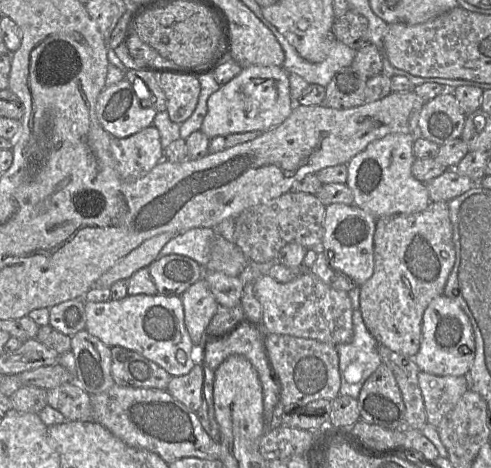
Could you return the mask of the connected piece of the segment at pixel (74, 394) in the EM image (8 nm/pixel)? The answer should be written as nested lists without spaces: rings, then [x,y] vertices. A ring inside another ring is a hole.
[[[73,382],[46,390],[46,401],[68,421],[93,421],[90,395]]]

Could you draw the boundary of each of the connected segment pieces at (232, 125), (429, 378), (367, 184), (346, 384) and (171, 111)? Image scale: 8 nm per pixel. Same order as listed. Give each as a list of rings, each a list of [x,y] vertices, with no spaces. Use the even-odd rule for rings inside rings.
[[[251,65],[242,68],[237,76],[209,96],[207,114],[200,131],[209,139],[250,131],[267,132],[278,127],[289,117],[294,104],[290,96],[289,73],[282,66]]]
[[[419,371],[418,383],[423,397],[427,423],[438,428],[442,419],[469,389],[467,376],[436,376]]]
[[[393,133],[371,142],[347,164],[347,186],[353,193],[353,204],[376,219],[397,214],[424,211],[431,203],[425,184],[416,180],[411,172],[415,161],[413,143],[416,135]]]
[[[360,286],[347,292],[353,309],[353,338],[346,344],[335,345],[339,356],[339,395],[358,399],[367,378],[382,363],[378,343],[367,330],[360,312]]]
[[[170,73],[156,74],[166,97],[166,111],[172,122],[182,124],[194,112],[199,95],[198,77]]]

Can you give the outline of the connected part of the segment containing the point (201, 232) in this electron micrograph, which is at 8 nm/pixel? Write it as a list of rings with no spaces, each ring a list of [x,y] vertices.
[[[193,228],[172,237],[161,249],[159,257],[181,255],[196,261],[203,268],[210,260],[210,246],[215,236],[213,228]]]

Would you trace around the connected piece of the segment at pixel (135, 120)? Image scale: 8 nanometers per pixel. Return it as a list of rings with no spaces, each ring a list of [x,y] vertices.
[[[126,79],[102,90],[96,112],[102,128],[115,138],[126,138],[152,125],[157,114],[154,108],[140,104]]]

